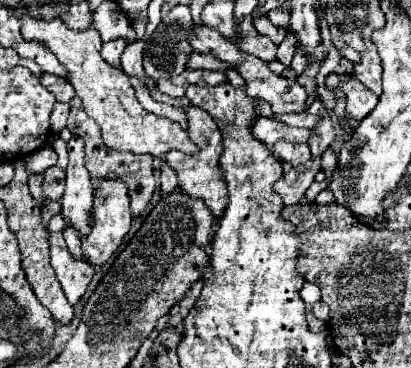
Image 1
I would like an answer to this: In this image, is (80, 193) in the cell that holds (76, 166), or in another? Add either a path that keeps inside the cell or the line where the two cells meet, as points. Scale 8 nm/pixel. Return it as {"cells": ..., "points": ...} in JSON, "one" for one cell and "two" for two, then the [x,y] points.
{"cells":"one","points":[[83,180]]}

